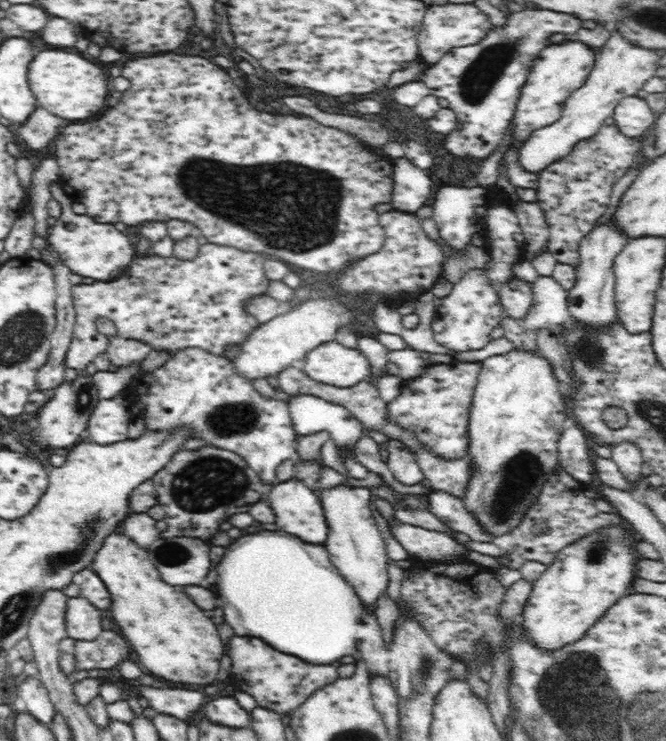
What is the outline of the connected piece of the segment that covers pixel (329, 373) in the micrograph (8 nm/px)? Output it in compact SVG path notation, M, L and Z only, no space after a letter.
M336 339L307 352L305 374L317 383L346 388L372 376L370 361L358 348L346 348Z

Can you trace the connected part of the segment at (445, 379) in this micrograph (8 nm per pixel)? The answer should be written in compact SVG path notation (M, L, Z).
M481 362L432 364L415 379L402 385L400 394L387 403L387 421L410 431L422 449L446 460L466 458L468 454L468 420Z

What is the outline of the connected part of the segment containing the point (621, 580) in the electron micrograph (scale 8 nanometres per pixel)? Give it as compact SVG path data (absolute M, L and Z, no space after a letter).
M598 528L598 531L582 536L557 552L550 566L533 582L521 615L525 621L523 628L527 632L527 640L533 642L535 648L543 652L556 652L559 648L576 644L608 612L612 604L626 594L626 588L636 577L636 554L632 550L628 532L628 528Z

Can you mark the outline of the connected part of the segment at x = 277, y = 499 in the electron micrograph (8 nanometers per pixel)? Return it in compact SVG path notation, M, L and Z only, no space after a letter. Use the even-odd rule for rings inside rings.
M292 478L286 482L277 482L271 485L270 494L268 494L268 505L275 512L279 529L288 534L300 536L304 542L310 544L324 544L324 540L328 537L328 523L324 516L324 510L316 492L311 489L302 480Z

